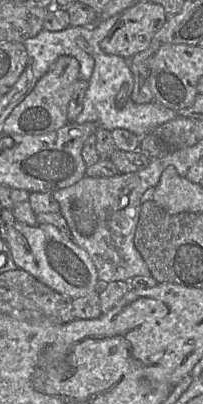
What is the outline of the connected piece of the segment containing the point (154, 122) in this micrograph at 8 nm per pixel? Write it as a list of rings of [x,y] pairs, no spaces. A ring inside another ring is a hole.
[[[93,45],[89,46],[91,47],[91,56],[95,64],[83,99],[82,111],[75,119],[76,123],[94,122],[99,128],[110,131],[115,128],[122,128],[141,137],[146,133],[150,133],[157,126],[179,116],[176,111],[165,107],[156,100],[146,104],[137,104],[132,100],[128,100],[122,107],[117,107],[115,97],[123,83],[126,83],[130,87],[130,95],[132,93],[133,75],[131,68],[124,57],[107,54],[102,49],[98,49]]]

